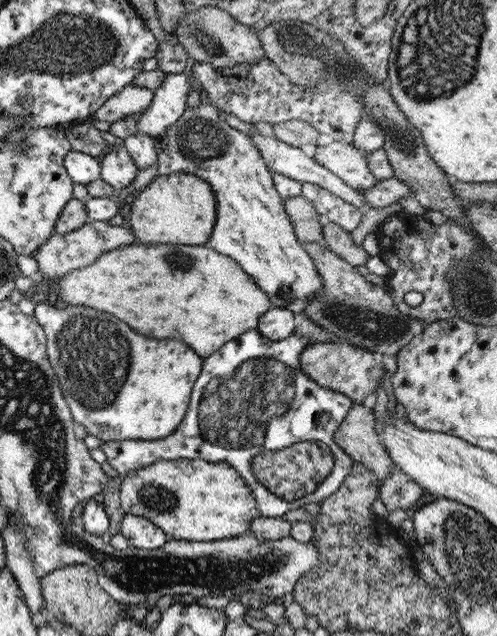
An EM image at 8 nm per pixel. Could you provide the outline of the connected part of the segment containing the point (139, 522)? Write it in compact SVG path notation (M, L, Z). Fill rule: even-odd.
M124 515L120 523L120 534L127 540L129 546L137 549L157 549L168 539L158 527L147 518L137 515Z

